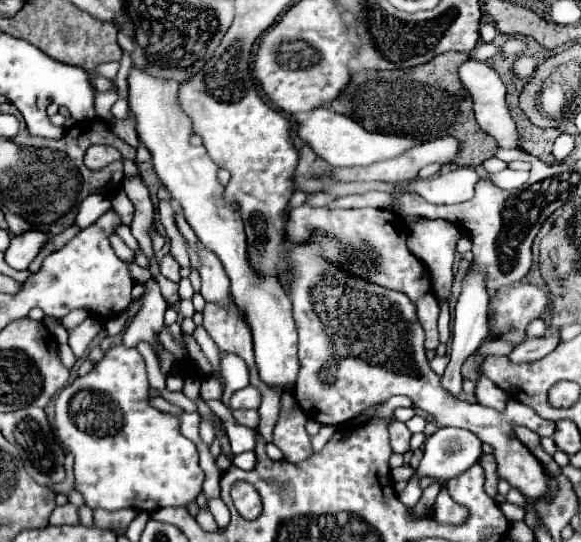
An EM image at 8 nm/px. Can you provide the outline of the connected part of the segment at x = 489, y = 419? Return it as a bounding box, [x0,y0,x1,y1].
[288,246,558,502]

